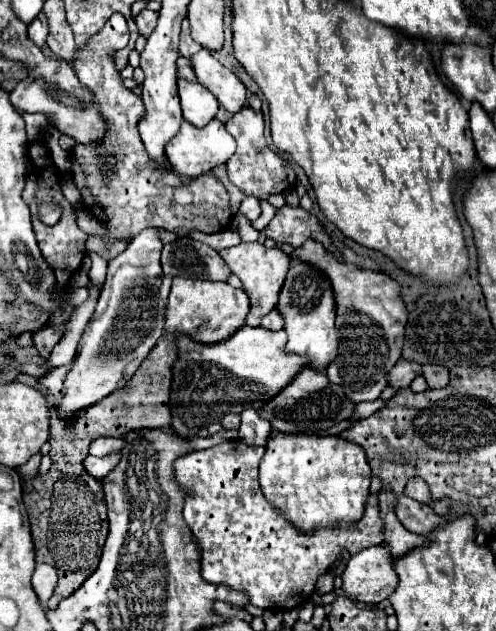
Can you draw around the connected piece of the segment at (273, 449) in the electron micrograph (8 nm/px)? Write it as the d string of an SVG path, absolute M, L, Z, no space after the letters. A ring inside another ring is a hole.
M276 434L268 438L266 454L260 462L260 486L266 500L274 506L278 514L282 514L288 522L292 522L300 532L310 534L320 528L334 528L358 522L364 514L366 500L370 496L370 466L366 462L366 454L358 444L352 444L340 436L318 438L312 434Z

